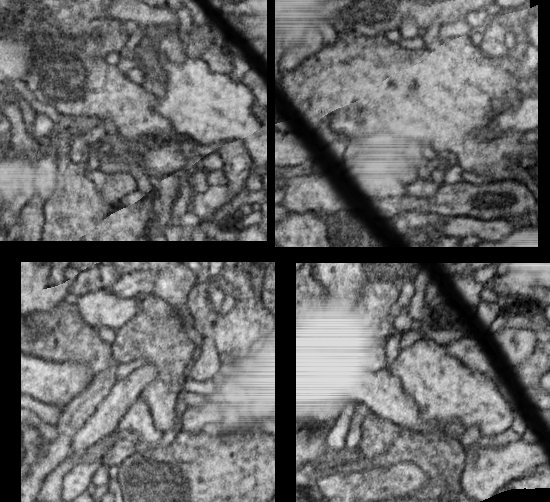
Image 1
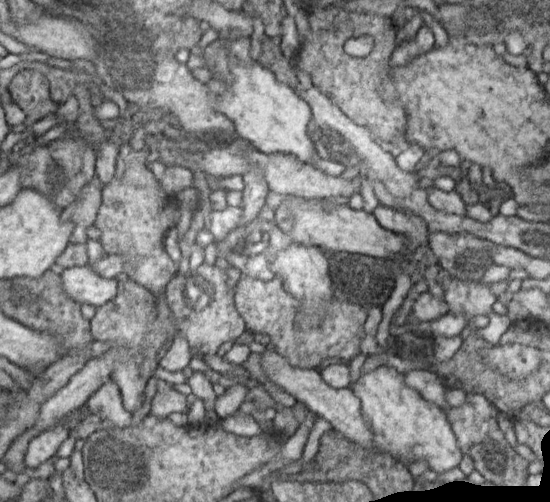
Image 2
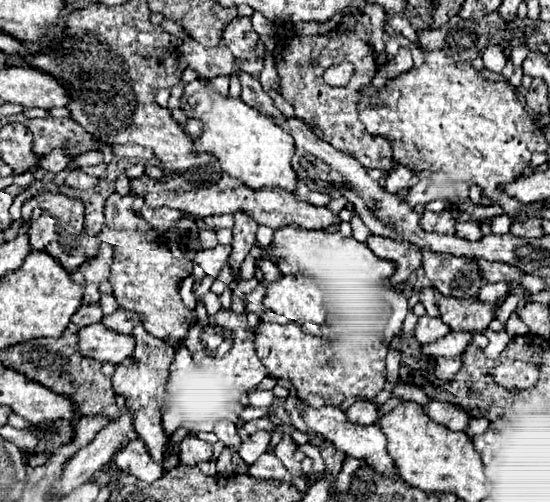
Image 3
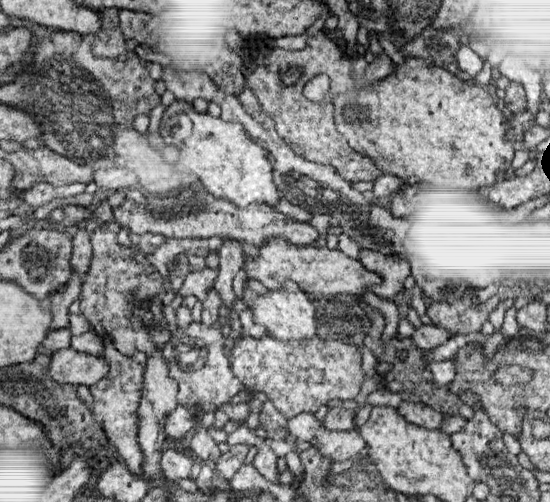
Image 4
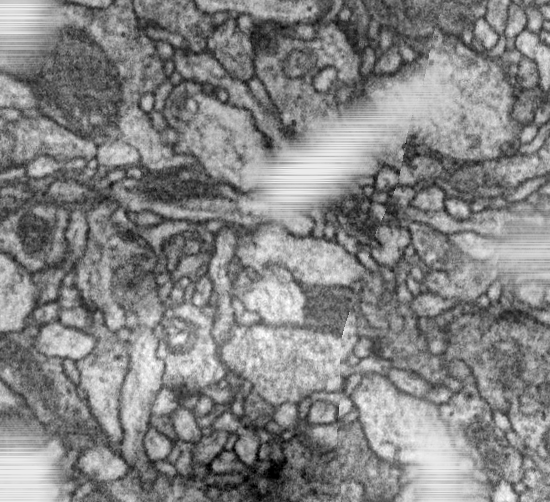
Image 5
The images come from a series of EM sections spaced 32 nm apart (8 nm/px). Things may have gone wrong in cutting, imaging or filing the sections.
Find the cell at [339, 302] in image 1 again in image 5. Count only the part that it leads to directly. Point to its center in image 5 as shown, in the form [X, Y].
[276, 296]

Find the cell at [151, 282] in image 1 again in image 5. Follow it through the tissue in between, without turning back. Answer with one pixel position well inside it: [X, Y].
[77, 317]

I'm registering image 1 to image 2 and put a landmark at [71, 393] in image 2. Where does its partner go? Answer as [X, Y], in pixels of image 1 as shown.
[99, 421]

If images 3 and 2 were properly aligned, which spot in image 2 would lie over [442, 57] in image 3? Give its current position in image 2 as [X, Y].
[464, 36]

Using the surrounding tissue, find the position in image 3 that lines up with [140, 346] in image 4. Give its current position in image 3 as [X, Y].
[167, 328]

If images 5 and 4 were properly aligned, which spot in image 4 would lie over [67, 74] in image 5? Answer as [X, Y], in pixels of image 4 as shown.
[59, 102]

